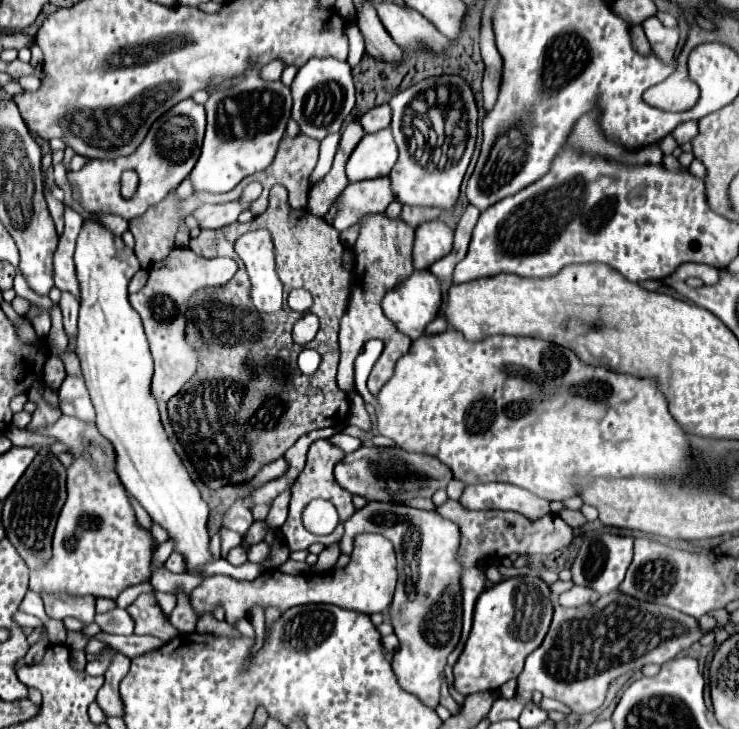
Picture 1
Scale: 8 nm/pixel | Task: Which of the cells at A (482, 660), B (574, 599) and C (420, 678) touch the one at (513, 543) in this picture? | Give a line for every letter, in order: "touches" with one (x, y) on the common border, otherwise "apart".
A: touches (475, 604)
B: apart
C: touches (458, 549)

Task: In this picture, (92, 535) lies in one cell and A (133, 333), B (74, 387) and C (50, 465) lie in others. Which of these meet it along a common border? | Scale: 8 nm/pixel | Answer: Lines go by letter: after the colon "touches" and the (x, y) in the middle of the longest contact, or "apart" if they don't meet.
A: touches (115, 457)
B: touches (78, 419)
C: touches (56, 524)

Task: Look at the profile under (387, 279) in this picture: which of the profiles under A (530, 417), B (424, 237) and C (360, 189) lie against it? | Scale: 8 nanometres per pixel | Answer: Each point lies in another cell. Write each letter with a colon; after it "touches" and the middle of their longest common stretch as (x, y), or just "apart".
A: touches (394, 368)
B: touches (412, 249)
C: touches (371, 214)

